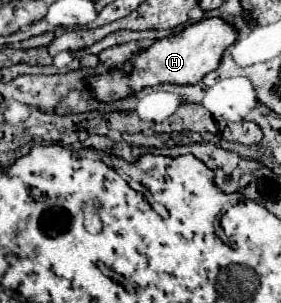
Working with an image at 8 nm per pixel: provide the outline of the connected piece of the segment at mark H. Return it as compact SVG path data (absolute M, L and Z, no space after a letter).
M208 17L198 23L192 23L156 43L152 43L148 49L140 51L134 57L134 71L130 75L102 75L102 77L90 77L88 87L94 91L96 99L100 101L116 101L126 97L132 91L140 91L148 85L160 85L160 83L178 83L178 85L192 85L198 83L206 73L218 69L224 51L238 39L238 31L232 23L226 23L222 17Z

